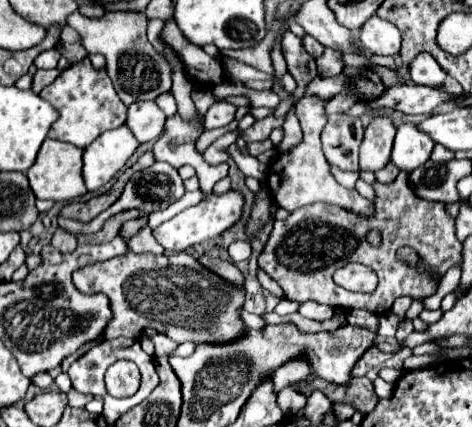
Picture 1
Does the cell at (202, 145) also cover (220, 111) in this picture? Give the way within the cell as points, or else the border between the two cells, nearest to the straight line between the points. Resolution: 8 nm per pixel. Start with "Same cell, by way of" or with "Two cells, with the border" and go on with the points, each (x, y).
Two cells, with the border (206, 129), (213, 130), (223, 128), (229, 125), (235, 119)

